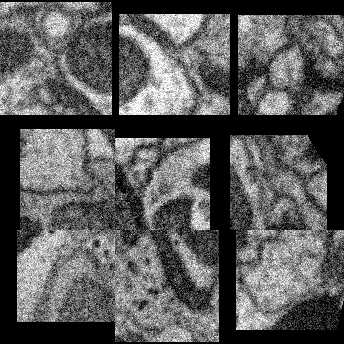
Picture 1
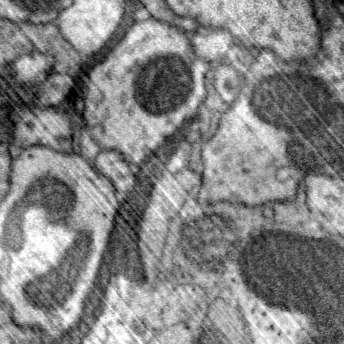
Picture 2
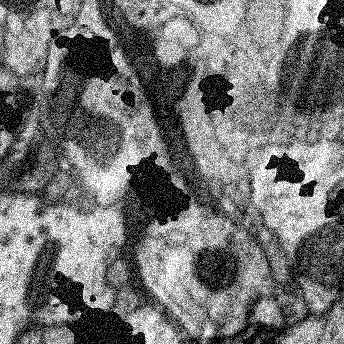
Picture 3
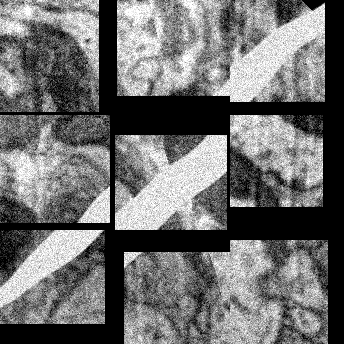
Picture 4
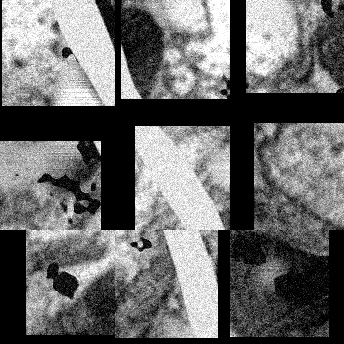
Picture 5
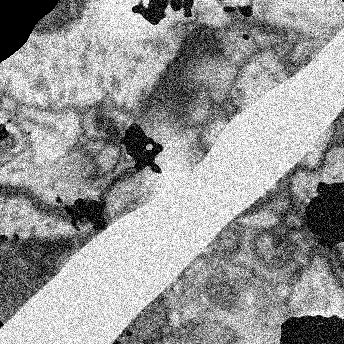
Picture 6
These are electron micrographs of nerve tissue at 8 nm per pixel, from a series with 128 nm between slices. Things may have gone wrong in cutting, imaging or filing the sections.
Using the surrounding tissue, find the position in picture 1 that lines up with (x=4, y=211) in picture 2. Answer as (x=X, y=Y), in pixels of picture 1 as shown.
(x=249, y=197)

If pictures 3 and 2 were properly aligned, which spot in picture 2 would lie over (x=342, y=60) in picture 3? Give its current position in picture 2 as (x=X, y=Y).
(x=300, y=295)

